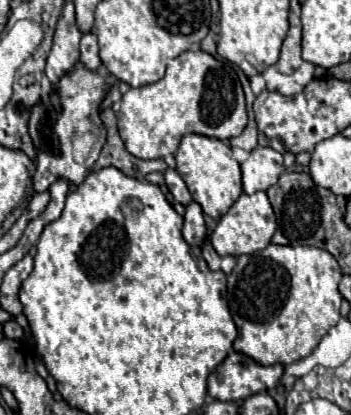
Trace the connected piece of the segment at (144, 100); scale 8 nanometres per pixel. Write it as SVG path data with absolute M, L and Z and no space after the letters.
M183 52L169 60L167 74L153 84L129 88L119 110L119 134L125 148L143 160L175 154L185 134L203 134L219 140L239 136L247 126L247 110L241 82L231 64L215 60L211 54Z

